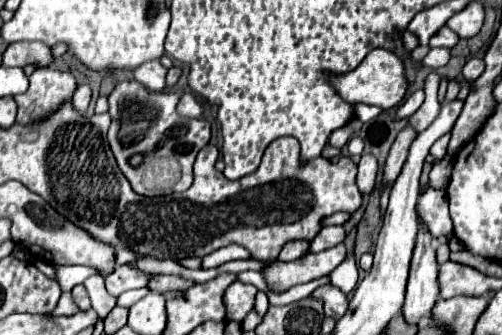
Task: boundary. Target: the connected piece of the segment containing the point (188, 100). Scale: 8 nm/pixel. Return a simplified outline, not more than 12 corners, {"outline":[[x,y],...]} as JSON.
{"outline":[[186,93],[178,103],[184,117],[200,117],[202,105],[194,93]]}

